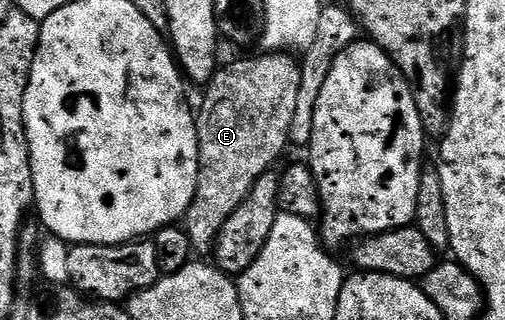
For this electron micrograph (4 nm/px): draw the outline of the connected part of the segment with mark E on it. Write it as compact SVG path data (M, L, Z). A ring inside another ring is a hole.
M264 51L261 52L261 57L244 57L241 61L232 61L228 66L217 68L216 73L208 82L203 90L204 102L201 103L200 109L195 114L196 119L196 134L198 135L198 143L200 144L200 182L196 188L194 199L190 203L187 213L182 218L183 228L188 230L190 235L190 243L193 250L197 254L213 252L218 235L222 231L222 227L226 227L226 219L230 219L230 215L234 215L234 211L238 211L238 207L242 207L244 200L250 195L250 191L254 187L254 183L258 183L261 175L269 172L273 168L272 165L284 153L284 148L289 148L290 142L290 127L294 123L294 111L298 107L298 91L302 87L302 71L300 70L300 61L297 60L291 52L288 51Z

